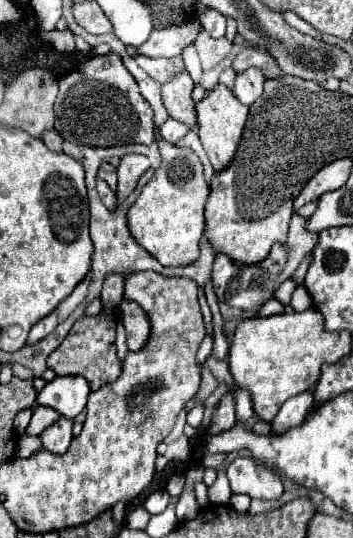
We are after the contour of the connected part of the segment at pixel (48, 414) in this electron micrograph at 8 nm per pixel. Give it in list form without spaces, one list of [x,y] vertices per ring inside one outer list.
[[[43,405],[35,407],[33,417],[31,417],[27,429],[21,433],[21,437],[25,437],[25,435],[39,435],[47,425],[53,425],[55,419],[59,419],[59,413],[55,409],[43,407]]]

